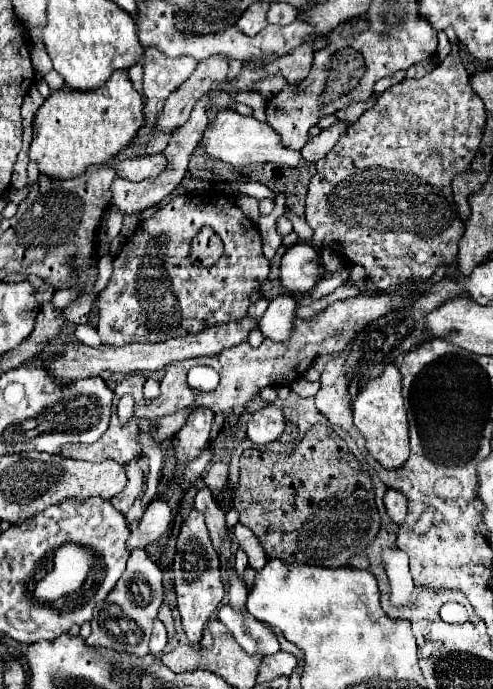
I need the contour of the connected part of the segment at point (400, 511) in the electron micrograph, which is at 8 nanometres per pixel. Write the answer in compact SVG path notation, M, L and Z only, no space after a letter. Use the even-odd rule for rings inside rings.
M387 490L387 494L385 494L385 508L387 508L389 518L395 524L401 524L405 514L407 514L407 500L405 500L405 496L399 490Z

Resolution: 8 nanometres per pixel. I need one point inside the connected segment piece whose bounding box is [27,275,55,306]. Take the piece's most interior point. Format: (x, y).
(43, 292)

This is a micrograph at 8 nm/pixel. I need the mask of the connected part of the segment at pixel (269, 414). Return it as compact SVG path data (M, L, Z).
M267 404L265 408L257 410L247 424L247 436L253 444L269 444L273 440L279 438L279 434L285 428L285 418L281 414L281 410L273 404Z

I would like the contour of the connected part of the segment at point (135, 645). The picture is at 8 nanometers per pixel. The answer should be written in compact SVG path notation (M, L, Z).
M135 548L117 586L103 602L97 604L91 618L91 634L85 642L89 646L105 646L135 656L145 656L149 652L149 636L153 630L153 622L157 620L157 610L161 606L161 580L163 574L159 566L147 556L145 548Z

